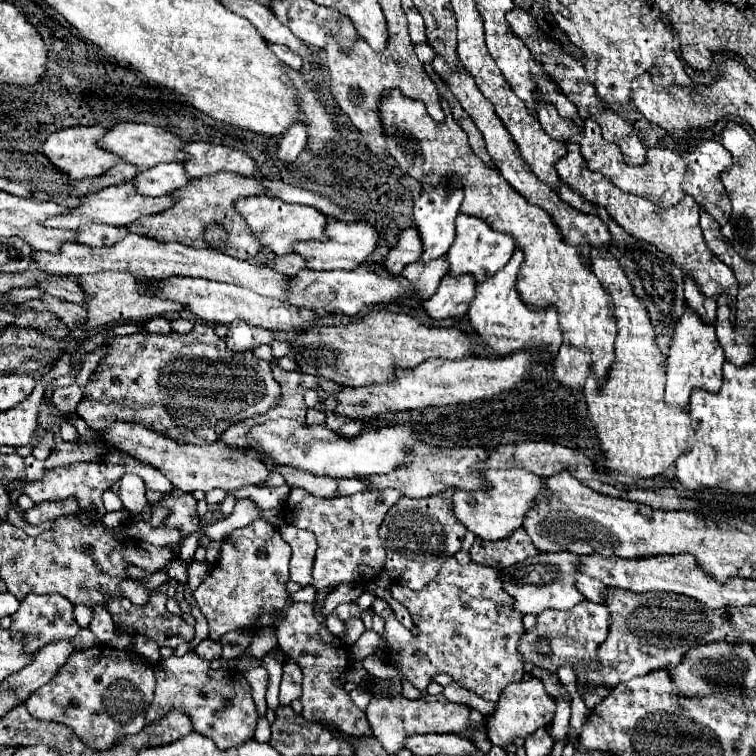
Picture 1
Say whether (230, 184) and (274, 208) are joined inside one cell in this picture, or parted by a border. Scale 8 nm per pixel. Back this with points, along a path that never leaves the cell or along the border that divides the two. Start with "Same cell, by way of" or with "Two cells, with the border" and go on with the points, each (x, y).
Two cells, with the border (260, 249), (253, 231), (245, 222), (243, 216), (237, 212), (236, 201), (244, 197), (261, 194)

